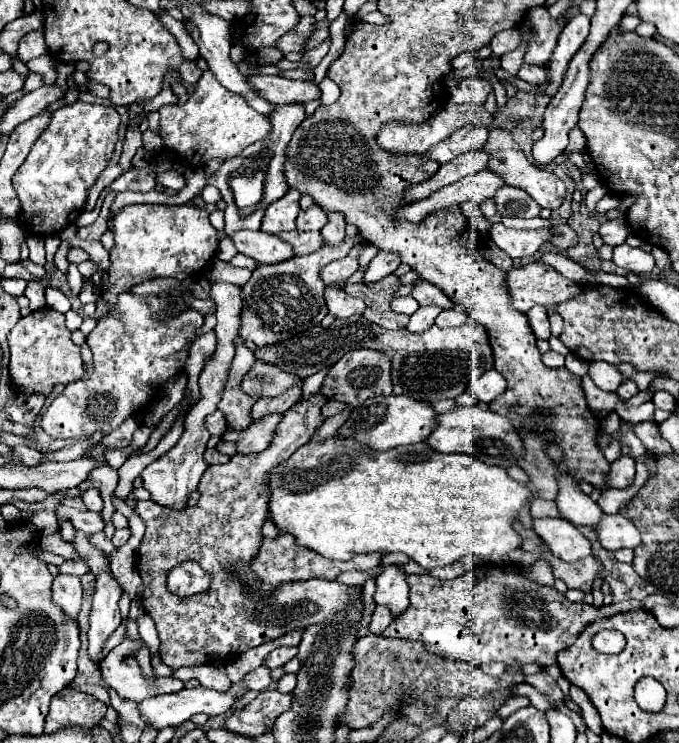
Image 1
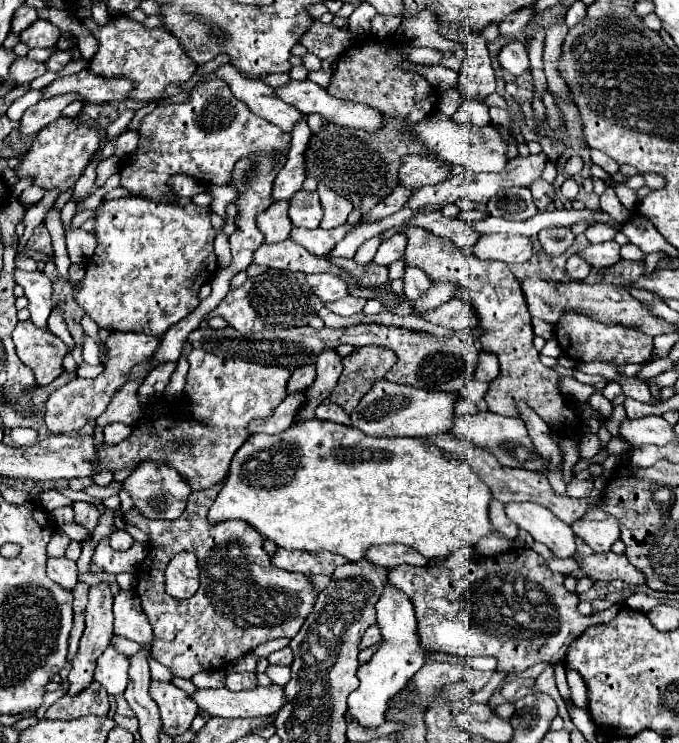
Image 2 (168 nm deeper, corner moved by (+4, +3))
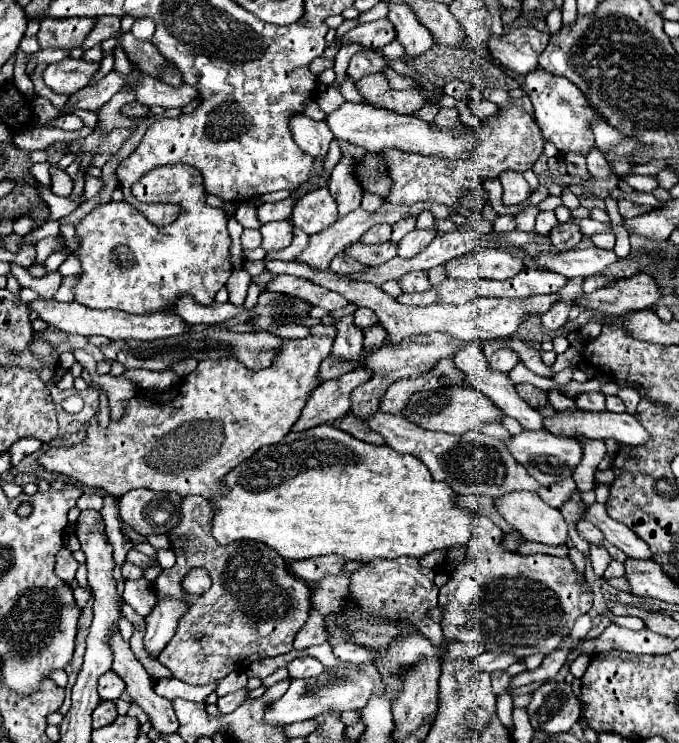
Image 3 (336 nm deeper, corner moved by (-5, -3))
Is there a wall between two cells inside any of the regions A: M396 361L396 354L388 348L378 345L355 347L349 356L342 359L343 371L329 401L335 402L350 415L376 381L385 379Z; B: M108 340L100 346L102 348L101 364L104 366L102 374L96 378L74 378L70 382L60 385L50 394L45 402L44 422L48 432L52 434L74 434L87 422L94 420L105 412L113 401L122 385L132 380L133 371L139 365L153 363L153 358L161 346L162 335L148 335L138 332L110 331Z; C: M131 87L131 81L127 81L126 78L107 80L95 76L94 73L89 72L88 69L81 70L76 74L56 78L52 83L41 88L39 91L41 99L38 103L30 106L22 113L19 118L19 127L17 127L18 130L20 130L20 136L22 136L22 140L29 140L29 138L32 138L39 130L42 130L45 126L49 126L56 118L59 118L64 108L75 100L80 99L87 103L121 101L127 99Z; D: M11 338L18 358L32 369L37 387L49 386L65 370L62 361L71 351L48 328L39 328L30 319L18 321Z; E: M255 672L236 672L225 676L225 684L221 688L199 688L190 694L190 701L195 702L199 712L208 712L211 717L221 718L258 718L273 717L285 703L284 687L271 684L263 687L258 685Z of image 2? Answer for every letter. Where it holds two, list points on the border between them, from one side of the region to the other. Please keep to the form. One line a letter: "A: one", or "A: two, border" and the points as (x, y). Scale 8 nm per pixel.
A: one
B: one
C: two, border (79, 98), (74, 93), (67, 92), (41, 99)
D: one
E: two, border (223, 686), (234, 691), (251, 689), (258, 686)

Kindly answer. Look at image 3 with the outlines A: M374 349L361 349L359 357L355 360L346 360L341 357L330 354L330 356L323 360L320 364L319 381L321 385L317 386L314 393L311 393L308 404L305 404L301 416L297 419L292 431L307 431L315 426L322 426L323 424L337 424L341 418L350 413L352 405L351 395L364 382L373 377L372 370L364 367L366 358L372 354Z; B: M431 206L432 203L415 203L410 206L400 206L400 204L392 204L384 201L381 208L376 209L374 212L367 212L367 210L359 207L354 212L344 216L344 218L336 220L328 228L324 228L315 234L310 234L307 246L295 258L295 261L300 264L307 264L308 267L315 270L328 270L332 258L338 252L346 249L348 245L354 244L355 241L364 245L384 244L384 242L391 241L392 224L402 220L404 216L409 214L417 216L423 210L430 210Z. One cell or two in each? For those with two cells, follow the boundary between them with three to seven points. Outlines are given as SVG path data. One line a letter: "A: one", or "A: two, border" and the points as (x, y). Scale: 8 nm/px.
A: two, border (363, 367), (357, 367), (337, 377), (321, 382)
B: two, border (390, 225), (388, 223), (379, 223), (367, 229), (358, 240)

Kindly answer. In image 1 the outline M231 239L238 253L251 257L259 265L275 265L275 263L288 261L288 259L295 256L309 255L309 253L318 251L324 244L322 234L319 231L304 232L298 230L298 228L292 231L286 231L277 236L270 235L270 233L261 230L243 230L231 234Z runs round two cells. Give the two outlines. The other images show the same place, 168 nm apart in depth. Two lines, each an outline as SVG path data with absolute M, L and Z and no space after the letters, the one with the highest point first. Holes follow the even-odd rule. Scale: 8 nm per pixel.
M297 228L292 231L286 231L277 236L292 245L296 256L314 253L314 251L318 251L318 249L322 248L324 244L322 234L319 233L319 231L304 232Z
M238 231L231 234L231 239L238 253L251 257L259 265L275 265L296 256L290 243L265 231Z

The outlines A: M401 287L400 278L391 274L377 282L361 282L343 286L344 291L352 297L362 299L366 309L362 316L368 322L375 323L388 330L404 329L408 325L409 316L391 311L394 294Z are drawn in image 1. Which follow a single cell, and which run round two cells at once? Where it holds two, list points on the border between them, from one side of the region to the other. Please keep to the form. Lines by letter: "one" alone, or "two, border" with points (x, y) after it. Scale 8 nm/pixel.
A: one

